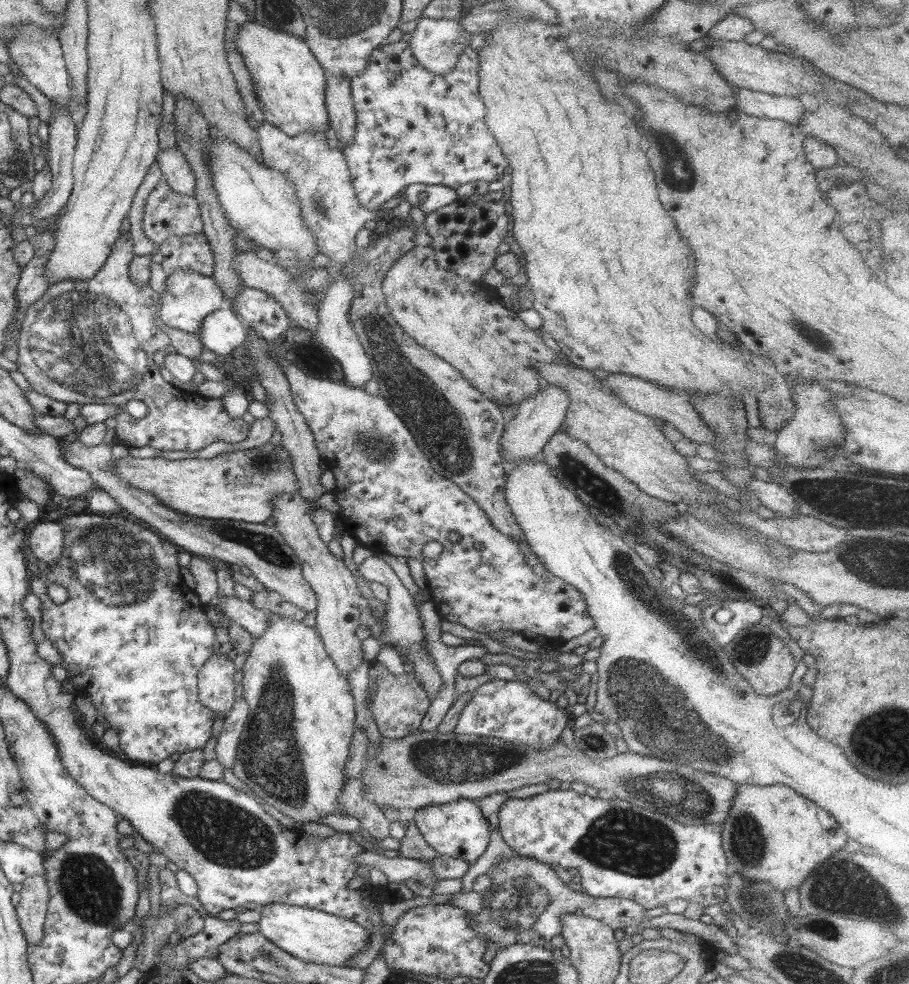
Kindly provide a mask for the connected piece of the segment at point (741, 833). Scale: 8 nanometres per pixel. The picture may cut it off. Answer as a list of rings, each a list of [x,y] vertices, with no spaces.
[[[758,784],[738,785],[729,816],[724,822],[722,836],[722,846],[731,870],[738,871],[746,880],[753,883],[768,882],[772,888],[780,892],[800,886],[810,870],[823,863],[832,852],[840,850],[848,840],[848,833],[844,832],[828,812],[784,784],[768,787]]]

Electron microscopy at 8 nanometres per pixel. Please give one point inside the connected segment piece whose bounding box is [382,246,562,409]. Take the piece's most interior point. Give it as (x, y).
(497, 353)

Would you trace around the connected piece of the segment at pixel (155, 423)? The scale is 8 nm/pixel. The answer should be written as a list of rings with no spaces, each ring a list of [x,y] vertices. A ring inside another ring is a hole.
[[[120,235],[118,240],[114,243],[112,250],[110,251],[110,256],[106,263],[90,280],[60,280],[56,284],[51,285],[48,288],[47,293],[40,299],[32,308],[29,309],[27,315],[24,315],[23,330],[20,331],[19,336],[19,347],[18,354],[19,358],[17,364],[19,366],[18,370],[22,372],[26,380],[31,384],[33,390],[42,394],[56,402],[62,403],[77,403],[79,405],[86,404],[108,404],[108,406],[116,406],[118,412],[122,413],[117,416],[118,425],[115,429],[115,436],[124,446],[130,447],[140,447],[140,446],[150,446],[150,448],[156,448],[156,450],[184,450],[184,452],[194,452],[197,450],[202,450],[206,448],[212,442],[218,440],[223,440],[224,442],[230,442],[234,444],[244,440],[248,434],[250,425],[246,423],[242,418],[230,419],[228,412],[224,411],[224,405],[222,405],[222,400],[220,399],[205,399],[200,395],[192,394],[190,392],[185,392],[182,389],[172,386],[172,383],[168,383],[166,380],[162,379],[160,374],[160,368],[156,363],[154,363],[153,356],[160,349],[166,349],[170,346],[170,338],[164,330],[160,330],[156,326],[156,317],[159,312],[159,298],[160,295],[152,290],[152,288],[144,284],[144,286],[138,286],[132,282],[130,274],[128,272],[130,263],[132,263],[132,258],[135,257],[132,253],[132,246],[134,246],[134,240],[132,235],[127,238]],[[130,400],[140,400],[147,407],[147,416],[144,418],[134,418],[129,416],[128,413],[124,412],[124,404],[128,404]]]

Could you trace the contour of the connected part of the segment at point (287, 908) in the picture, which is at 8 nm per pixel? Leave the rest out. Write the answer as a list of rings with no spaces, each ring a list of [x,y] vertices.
[[[273,903],[261,911],[259,931],[288,954],[314,964],[351,966],[353,956],[368,948],[369,932],[360,924],[341,916],[312,908]]]

